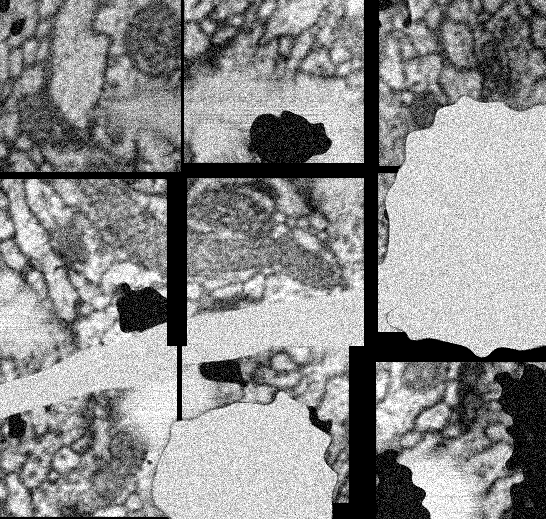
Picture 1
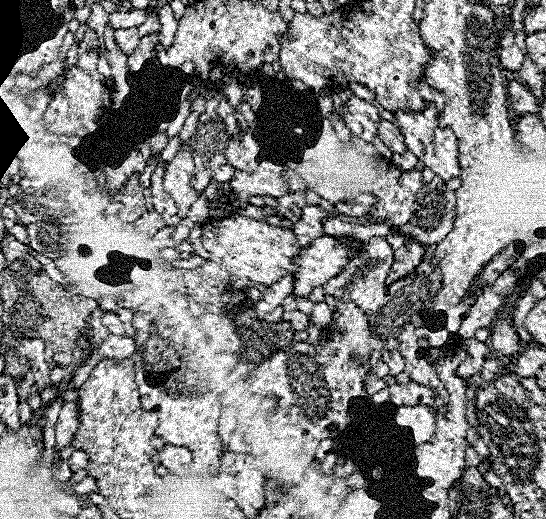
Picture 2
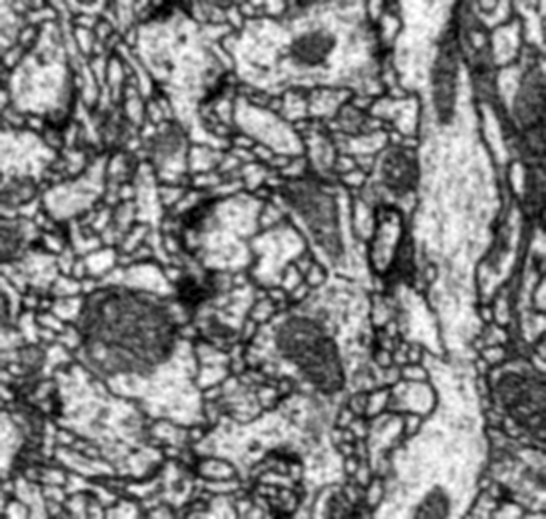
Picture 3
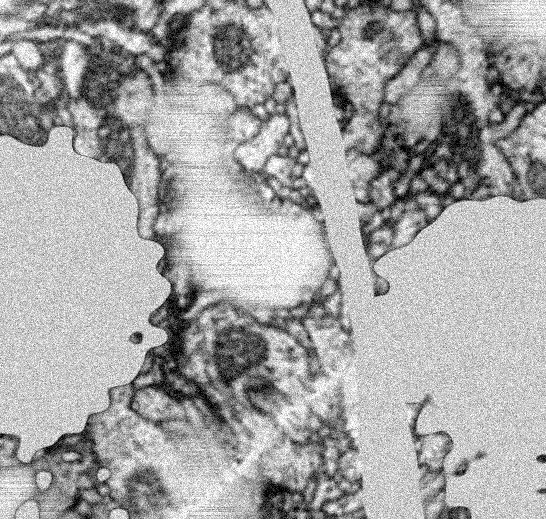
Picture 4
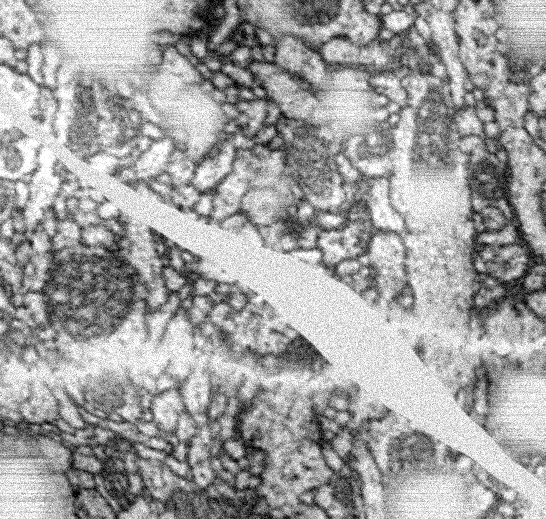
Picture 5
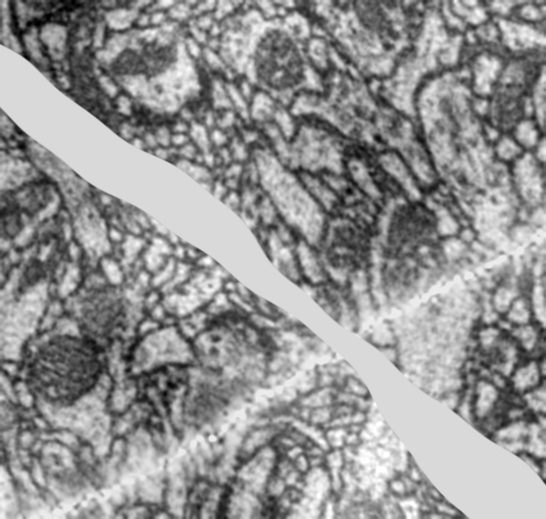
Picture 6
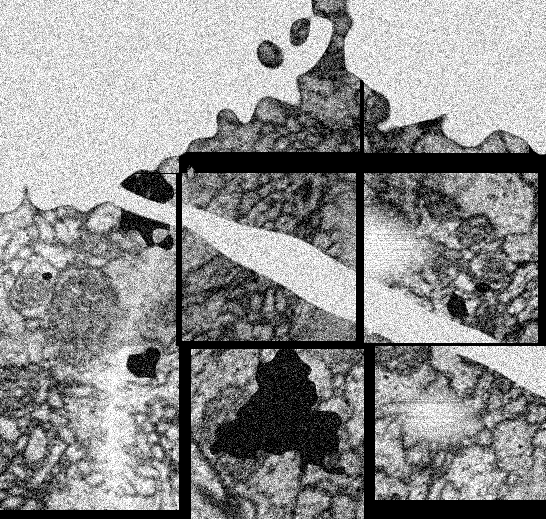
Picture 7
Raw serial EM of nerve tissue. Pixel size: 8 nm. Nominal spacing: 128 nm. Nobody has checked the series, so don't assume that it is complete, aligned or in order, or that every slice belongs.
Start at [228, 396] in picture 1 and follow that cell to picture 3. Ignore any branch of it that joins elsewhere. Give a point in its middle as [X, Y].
[328, 342]

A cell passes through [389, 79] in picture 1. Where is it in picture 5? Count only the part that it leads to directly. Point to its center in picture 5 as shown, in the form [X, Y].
[139, 248]

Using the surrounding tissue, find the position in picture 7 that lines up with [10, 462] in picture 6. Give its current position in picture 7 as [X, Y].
[460, 439]

